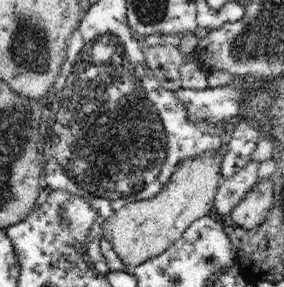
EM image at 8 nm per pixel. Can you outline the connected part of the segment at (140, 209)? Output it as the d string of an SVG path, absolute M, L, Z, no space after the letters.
M226 147L201 157L183 159L166 190L149 200L125 204L100 226L100 237L108 241L115 255L126 266L137 267L173 246L196 219L212 215L214 197L223 180L221 153Z

